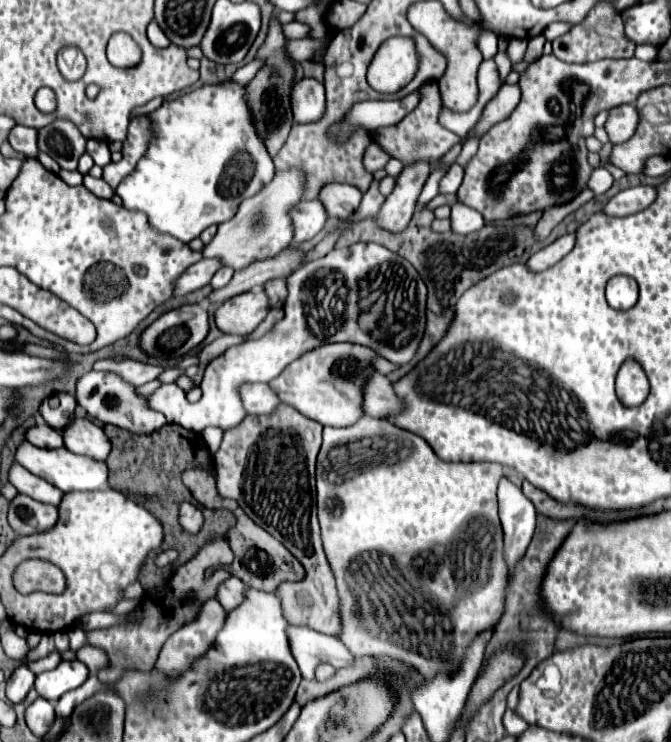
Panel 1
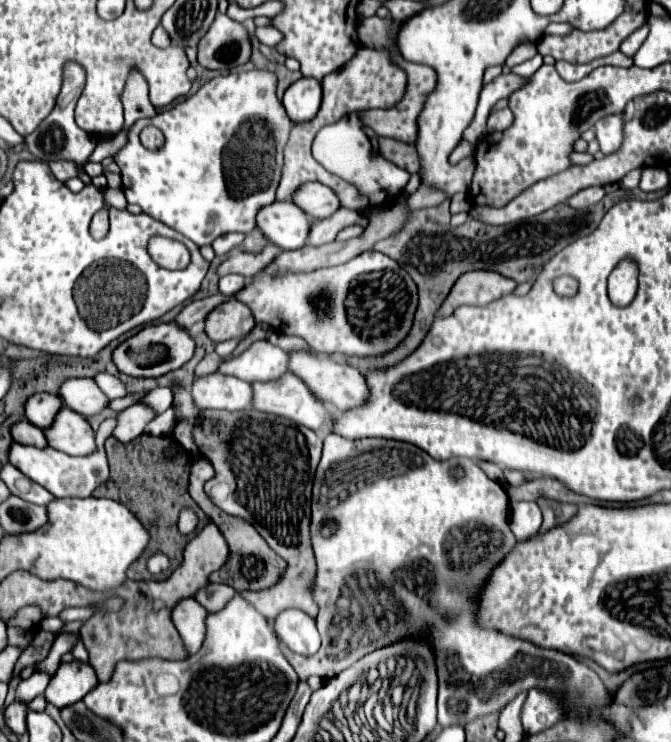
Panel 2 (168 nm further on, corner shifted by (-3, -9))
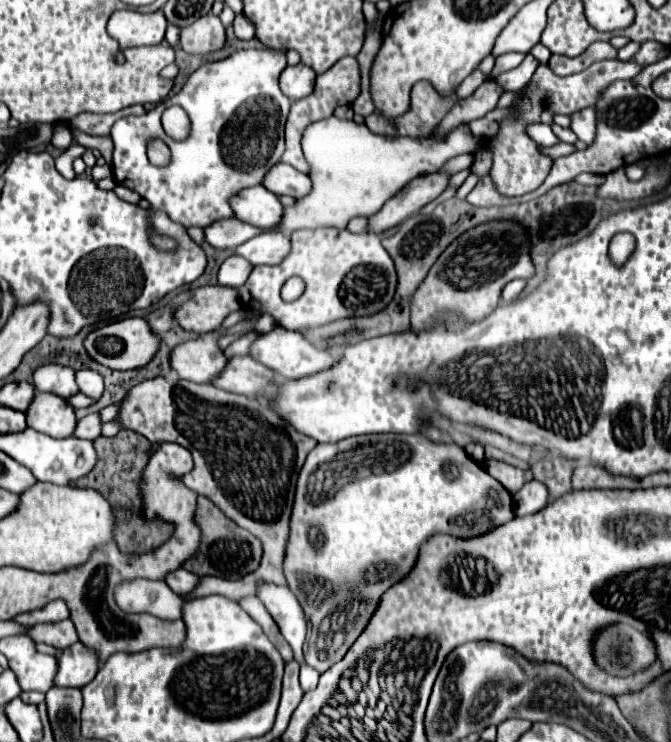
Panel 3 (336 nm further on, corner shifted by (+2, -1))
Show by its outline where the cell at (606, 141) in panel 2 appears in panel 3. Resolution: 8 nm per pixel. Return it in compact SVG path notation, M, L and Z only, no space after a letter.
M584 108L572 116L572 130L574 134L586 142L592 144L596 136L596 110L594 108Z

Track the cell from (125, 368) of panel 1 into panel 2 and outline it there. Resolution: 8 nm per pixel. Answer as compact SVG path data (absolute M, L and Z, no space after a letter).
M99 372L97 376L95 376L95 384L99 386L99 390L109 398L109 400L113 400L113 398L123 398L127 392L123 392L123 382L117 378L117 376L113 376L113 374L107 374L107 372Z

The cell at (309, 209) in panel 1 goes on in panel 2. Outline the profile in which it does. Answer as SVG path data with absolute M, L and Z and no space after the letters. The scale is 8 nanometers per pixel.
M275 200L263 206L255 220L263 236L283 250L295 250L307 242L311 220L293 202Z

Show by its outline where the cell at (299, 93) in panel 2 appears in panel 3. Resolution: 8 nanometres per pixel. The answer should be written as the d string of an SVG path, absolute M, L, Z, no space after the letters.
M304 64L286 66L284 72L280 74L280 90L292 102L302 100L314 90L314 78L316 74Z

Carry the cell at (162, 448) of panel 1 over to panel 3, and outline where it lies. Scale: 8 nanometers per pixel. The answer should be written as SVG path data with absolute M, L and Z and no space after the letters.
M122 430L114 438L104 438L104 436L96 438L94 448L98 452L98 464L88 476L76 480L74 486L98 490L114 506L114 512L120 516L116 544L122 552L146 554L160 548L172 536L174 524L164 522L160 518L154 518L154 520L144 518L144 510L142 510L144 500L140 492L140 482L142 482L142 472L146 468L146 462L150 458L150 440L146 440L142 434L136 434L132 430Z

